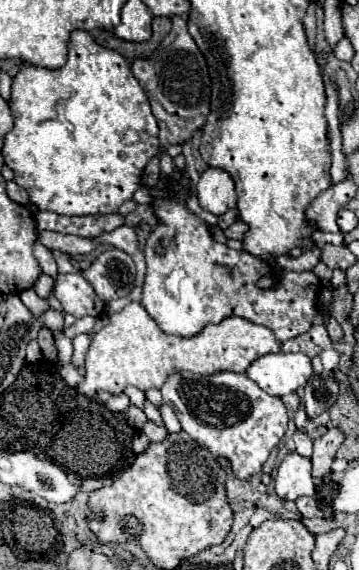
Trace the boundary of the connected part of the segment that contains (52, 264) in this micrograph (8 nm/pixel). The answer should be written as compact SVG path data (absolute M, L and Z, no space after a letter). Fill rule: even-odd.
M40 242L34 244L34 256L38 258L38 262L40 262L44 274L50 274L52 278L58 274L58 272L56 272L56 260L54 260L52 252L50 252L44 244L40 244Z

